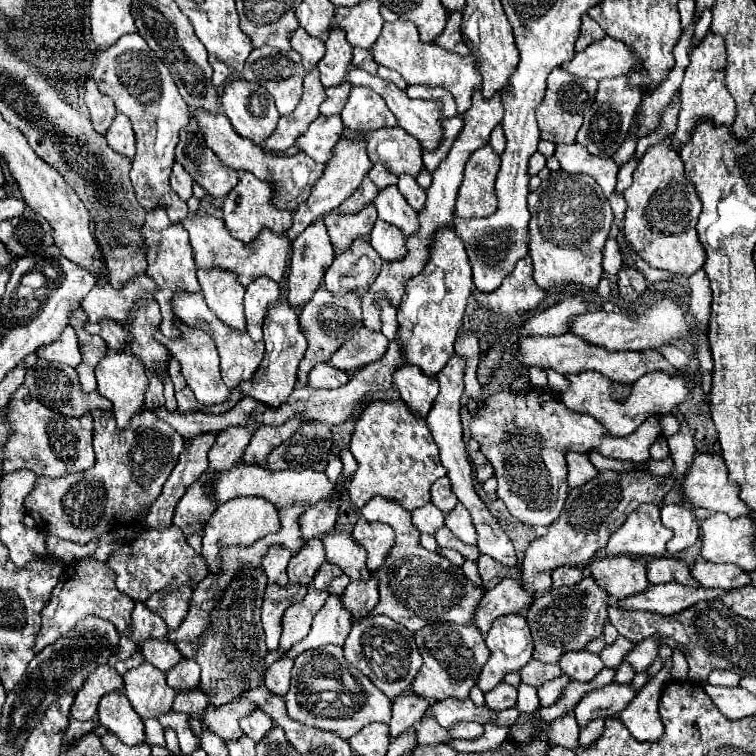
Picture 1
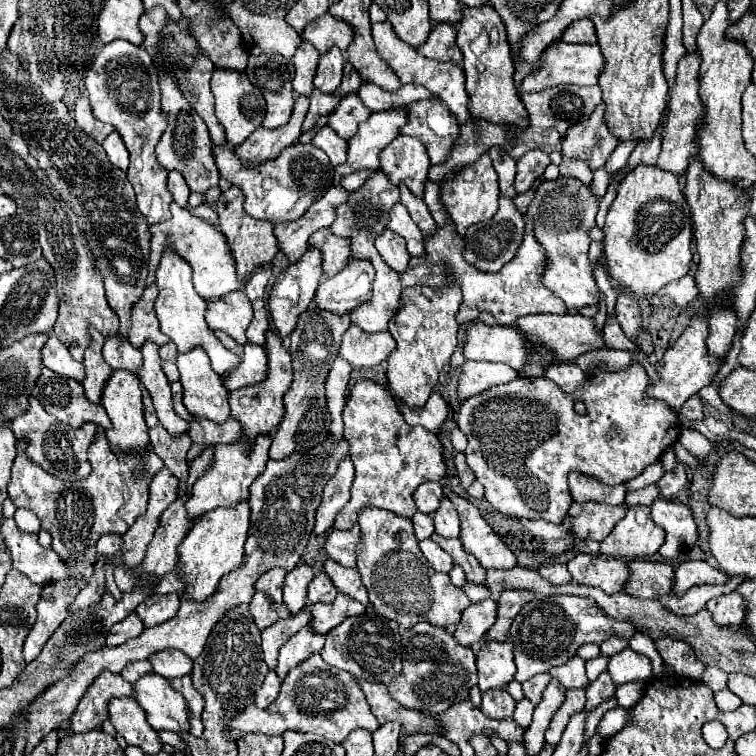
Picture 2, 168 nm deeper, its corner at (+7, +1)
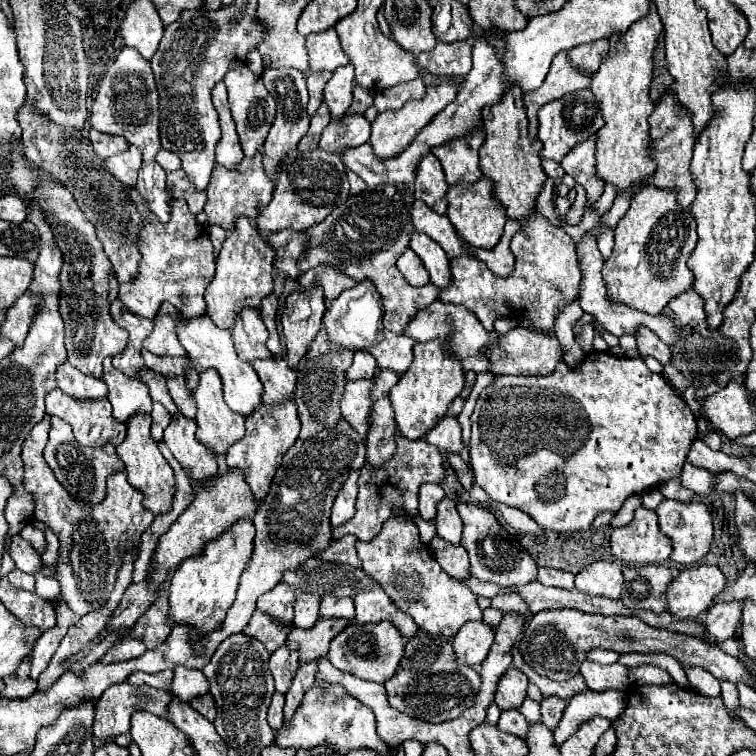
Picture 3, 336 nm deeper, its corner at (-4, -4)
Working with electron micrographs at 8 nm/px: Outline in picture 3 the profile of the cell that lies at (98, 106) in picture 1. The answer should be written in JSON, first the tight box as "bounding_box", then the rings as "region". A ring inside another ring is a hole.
{"bounding_box":[89,129,127,159],"region":[[[95,129],[89,131],[89,139],[95,147],[95,153],[101,157],[101,159],[107,159],[107,157],[113,157],[121,151],[127,149],[127,141],[123,137],[113,137],[113,135],[107,135],[107,133],[99,133]]]}

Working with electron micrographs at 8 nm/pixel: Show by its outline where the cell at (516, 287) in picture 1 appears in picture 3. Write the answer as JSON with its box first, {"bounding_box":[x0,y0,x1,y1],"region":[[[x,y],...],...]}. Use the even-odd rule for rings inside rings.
{"bounding_box":[437,211,581,331],"region":[[[535,211],[527,217],[527,225],[513,235],[513,255],[515,269],[509,277],[495,277],[483,261],[471,255],[453,257],[449,261],[453,281],[449,287],[439,289],[437,299],[469,309],[487,331],[493,331],[493,321],[501,315],[521,317],[537,329],[551,331],[559,311],[571,305],[579,293],[581,271],[573,239]]]}

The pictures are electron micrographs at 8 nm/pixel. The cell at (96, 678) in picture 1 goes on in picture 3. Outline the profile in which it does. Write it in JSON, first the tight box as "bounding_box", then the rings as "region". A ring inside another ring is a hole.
{"bounding_box":[93,683,171,741],"region":[[[119,683],[119,685],[111,685],[109,689],[103,691],[103,697],[99,697],[99,701],[95,703],[95,721],[93,721],[93,735],[101,741],[109,741],[121,733],[129,731],[129,719],[133,711],[149,711],[157,717],[165,717],[167,713],[167,703],[169,703],[171,695],[169,691],[161,691],[161,689],[153,689],[153,687],[135,687],[131,683]]]}

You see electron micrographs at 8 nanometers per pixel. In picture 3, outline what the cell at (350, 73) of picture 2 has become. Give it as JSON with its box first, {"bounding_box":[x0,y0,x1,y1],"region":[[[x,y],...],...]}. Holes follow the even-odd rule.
{"bounding_box":[347,85,373,113],"region":[[[353,85],[353,103],[347,113],[365,113],[367,107],[373,105],[373,93],[369,89],[363,89],[361,85]]]}

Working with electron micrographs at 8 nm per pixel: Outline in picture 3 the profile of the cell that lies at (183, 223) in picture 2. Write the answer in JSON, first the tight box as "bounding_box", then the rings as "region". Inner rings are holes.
{"bounding_box":[119,189,215,319],"region":[[[131,189],[131,199],[135,201],[135,205],[139,205],[139,213],[143,213],[143,217],[151,221],[147,221],[139,233],[139,251],[143,255],[139,263],[139,273],[135,281],[119,285],[121,301],[129,311],[139,313],[147,319],[155,317],[163,301],[173,303],[181,311],[181,315],[205,315],[203,293],[211,283],[211,277],[215,275],[215,253],[205,227],[195,221],[195,215],[189,213],[187,203],[183,199],[173,201],[173,217],[169,223],[159,223],[157,219],[153,219],[135,189]]]}

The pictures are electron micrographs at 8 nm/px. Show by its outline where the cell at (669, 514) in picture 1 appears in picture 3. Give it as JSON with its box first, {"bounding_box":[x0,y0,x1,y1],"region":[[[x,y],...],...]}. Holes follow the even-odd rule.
{"bounding_box":[655,499,713,565],"region":[[[665,499],[655,509],[655,513],[659,515],[661,531],[673,541],[673,553],[671,553],[673,563],[695,565],[709,553],[709,545],[713,539],[713,521],[705,503],[681,503],[681,501]]]}

